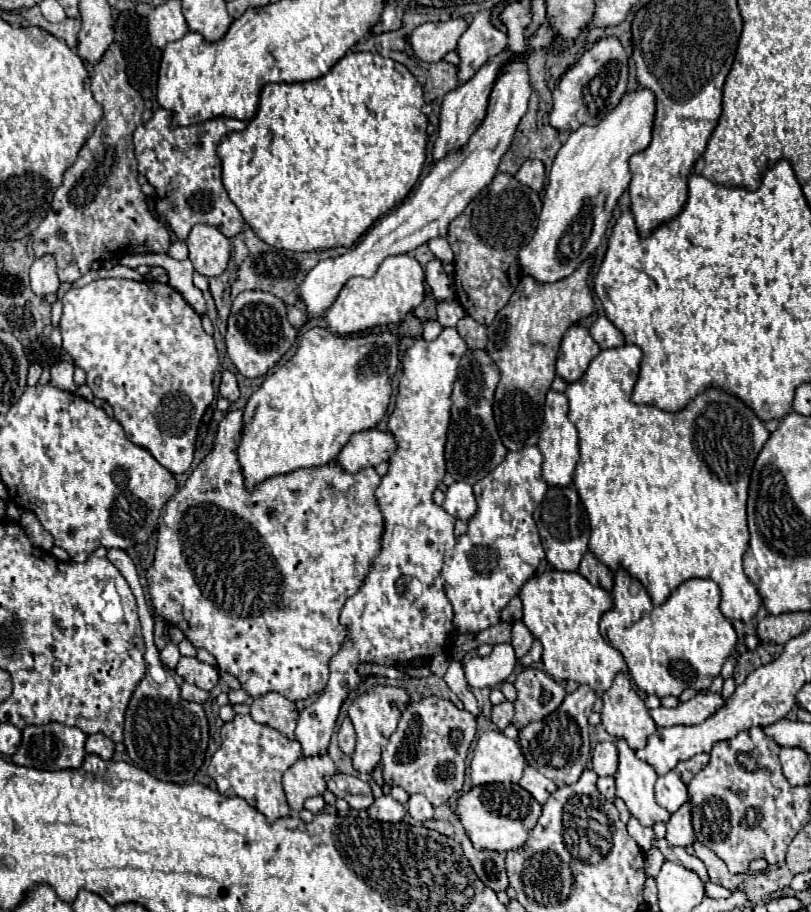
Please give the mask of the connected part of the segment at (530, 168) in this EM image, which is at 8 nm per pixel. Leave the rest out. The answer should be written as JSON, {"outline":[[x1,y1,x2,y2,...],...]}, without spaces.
{"outline":[[528,159,516,173,516,179,522,185,528,185,532,191,540,193,544,189,546,183,546,173,544,173,544,165,538,159]]}

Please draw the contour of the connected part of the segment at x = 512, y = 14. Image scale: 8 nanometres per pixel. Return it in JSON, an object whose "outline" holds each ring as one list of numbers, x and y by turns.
{"outline":[[510,3,500,19,504,21,504,25,508,27,508,47,512,53,524,53,526,51,526,37,524,37,524,29,530,23,530,7,528,3]]}

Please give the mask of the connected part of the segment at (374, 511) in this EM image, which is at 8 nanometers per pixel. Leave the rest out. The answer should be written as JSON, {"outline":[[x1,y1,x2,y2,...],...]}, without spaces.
{"outline":[[230,411,218,425,216,437,214,437,214,447,212,451,204,457,204,461,192,471,188,481,172,495,164,507,164,513,160,517,160,527,158,527,158,547,154,553,154,563,146,571,148,579,148,591,152,599,152,609,154,615,162,617,166,623,180,627,186,639,196,647,196,649,206,649,212,653,220,665,222,671,234,675,242,689,250,697,260,697,268,691,276,691,290,701,300,701,318,695,328,681,330,675,330,659,340,651,342,641,348,633,348,629,340,623,340,611,346,603,348,597,352,597,360,585,364,583,374,557,380,553,382,545,382,531,384,531,384,515,378,507,378,501,374,497,376,487,380,485,380,475,374,471,374,467,366,467,358,473,346,473,336,461,320,465,320,467,310,467,310,469,296,469,286,475,276,475,270,477,262,483,256,483,252,489,244,487,244,473,238,463,236,447,242,437,242,411]]}

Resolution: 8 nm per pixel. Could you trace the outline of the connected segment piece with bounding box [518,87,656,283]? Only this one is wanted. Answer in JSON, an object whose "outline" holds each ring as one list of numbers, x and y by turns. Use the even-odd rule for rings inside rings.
{"outline":[[638,87,636,91,624,93,620,103,598,125,582,125,570,133,568,141,556,153,544,191,544,209,538,229,518,257,524,273,536,277,540,283,560,281,572,275,574,269,596,251,620,195,628,189,630,155,650,145,654,111,654,93]]}

